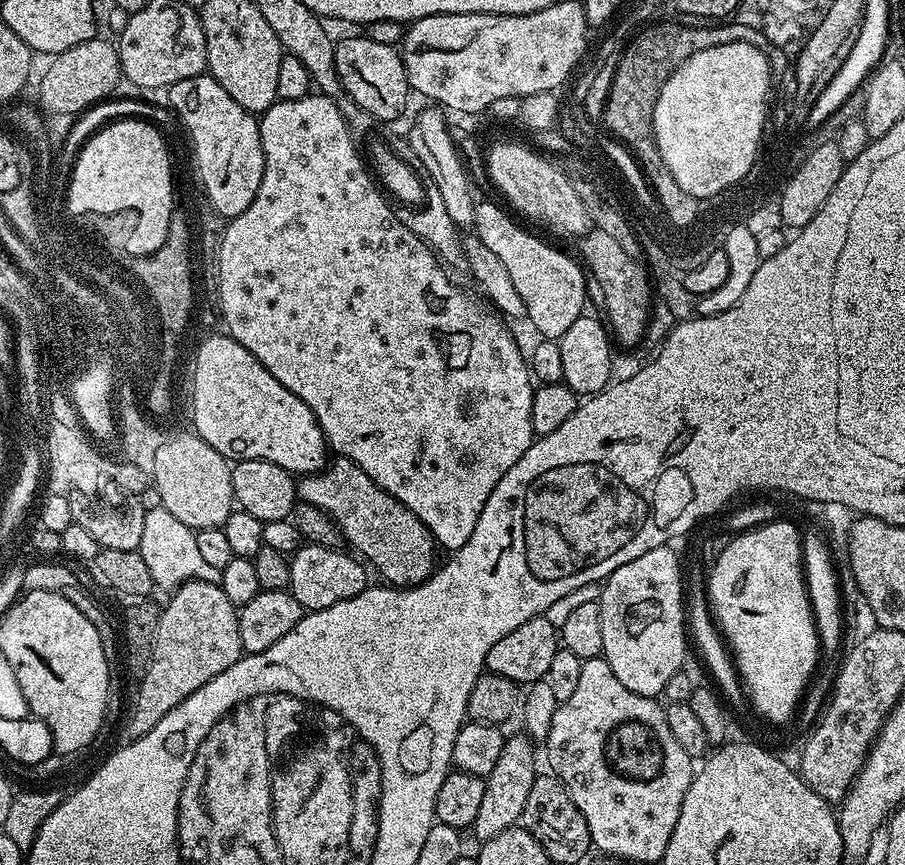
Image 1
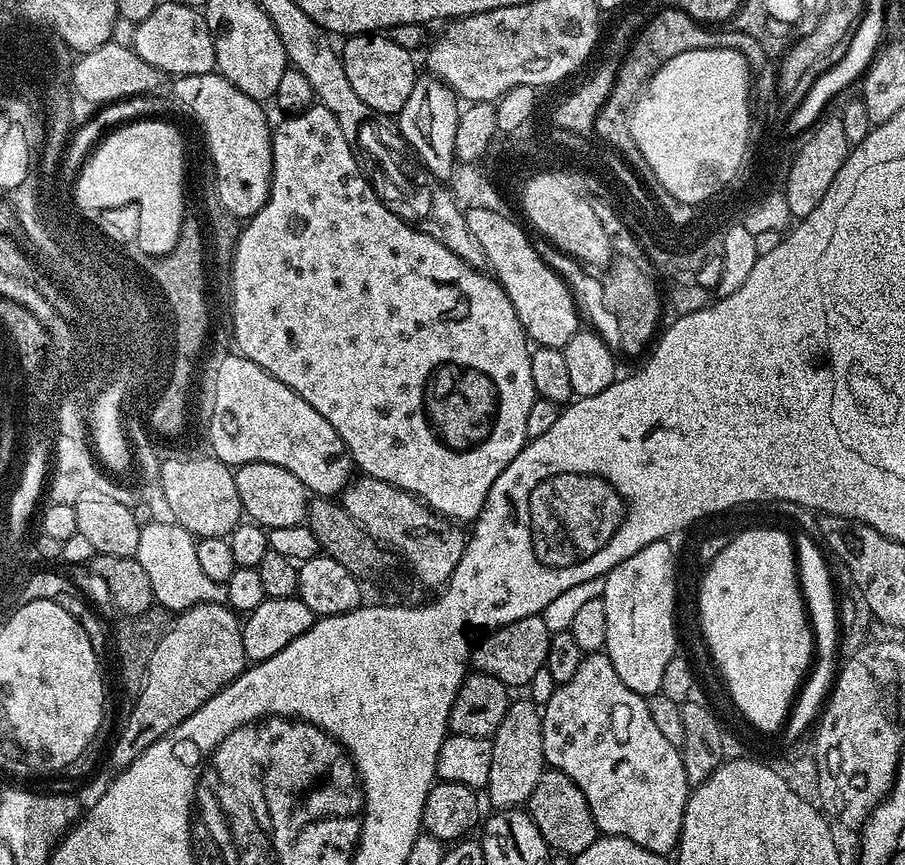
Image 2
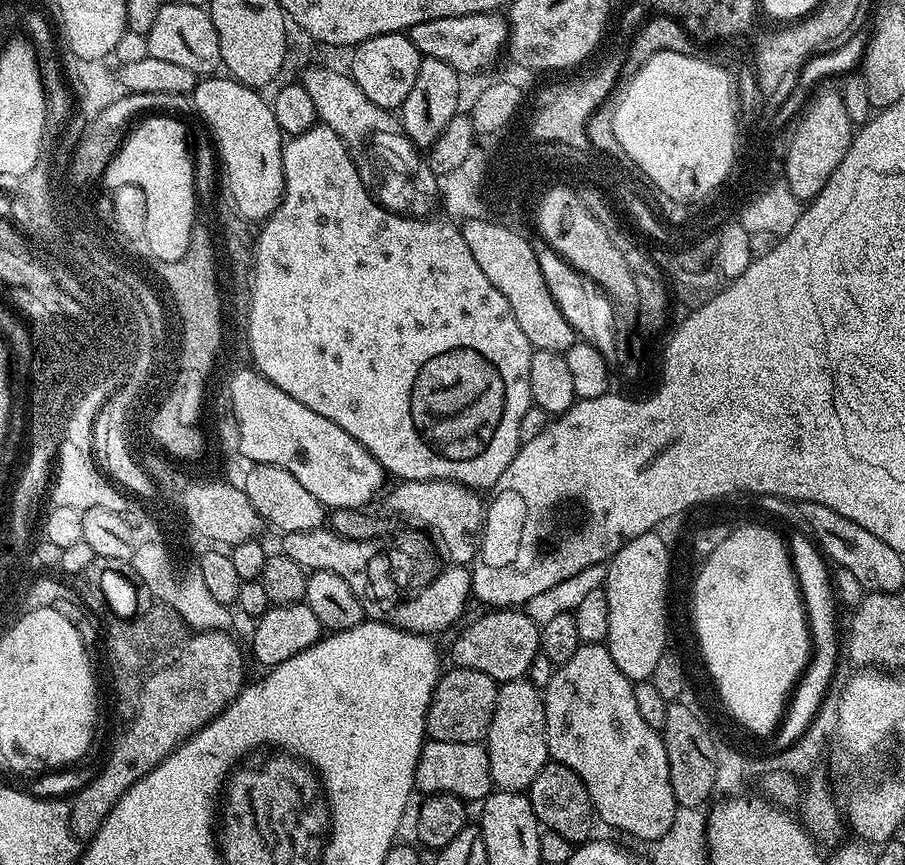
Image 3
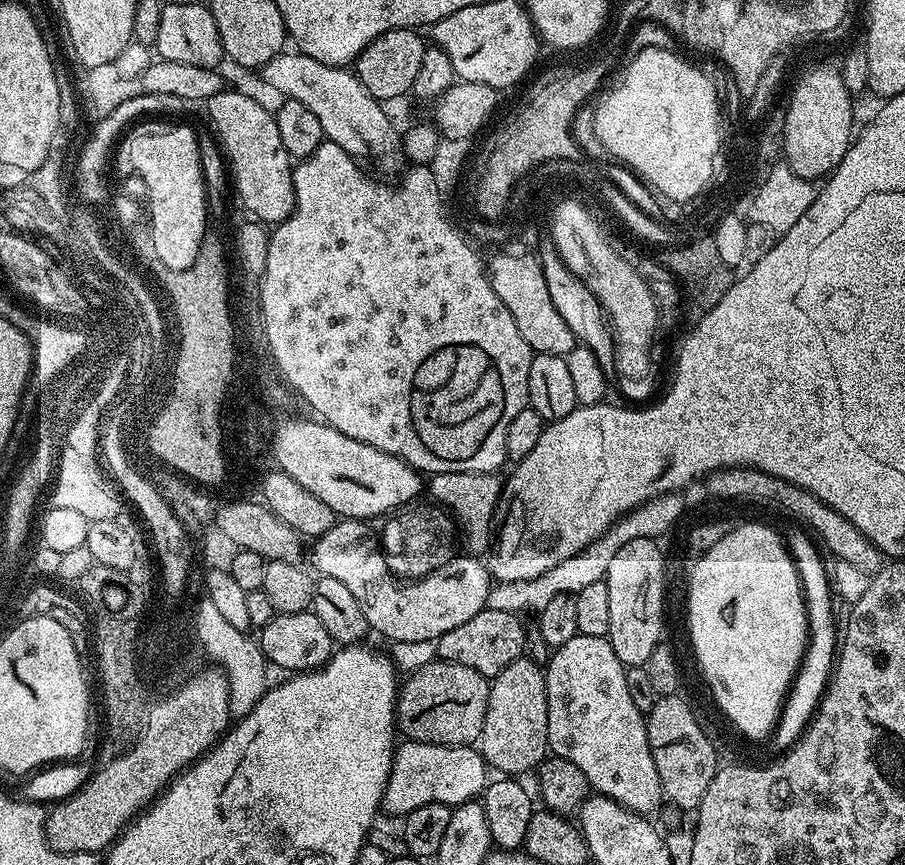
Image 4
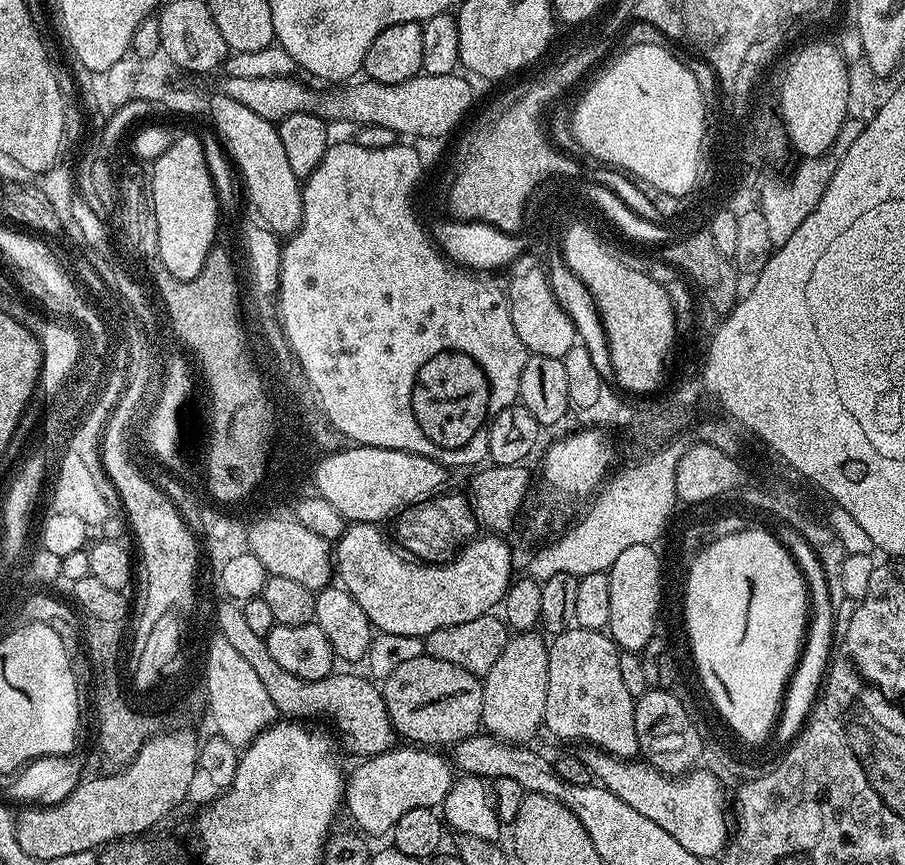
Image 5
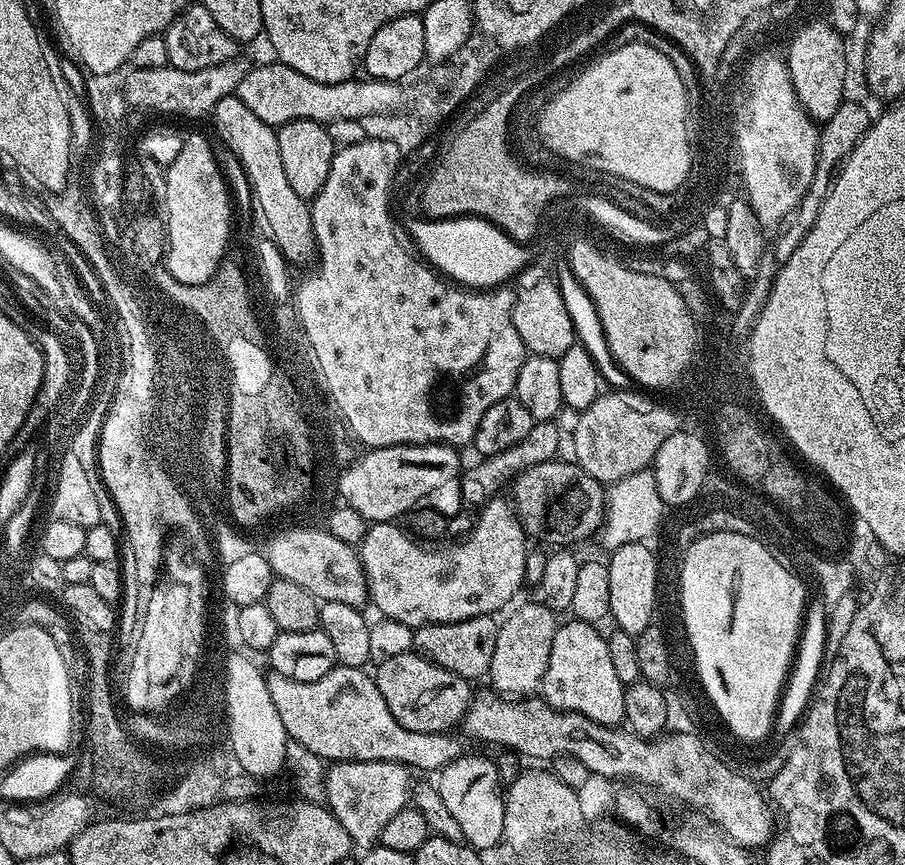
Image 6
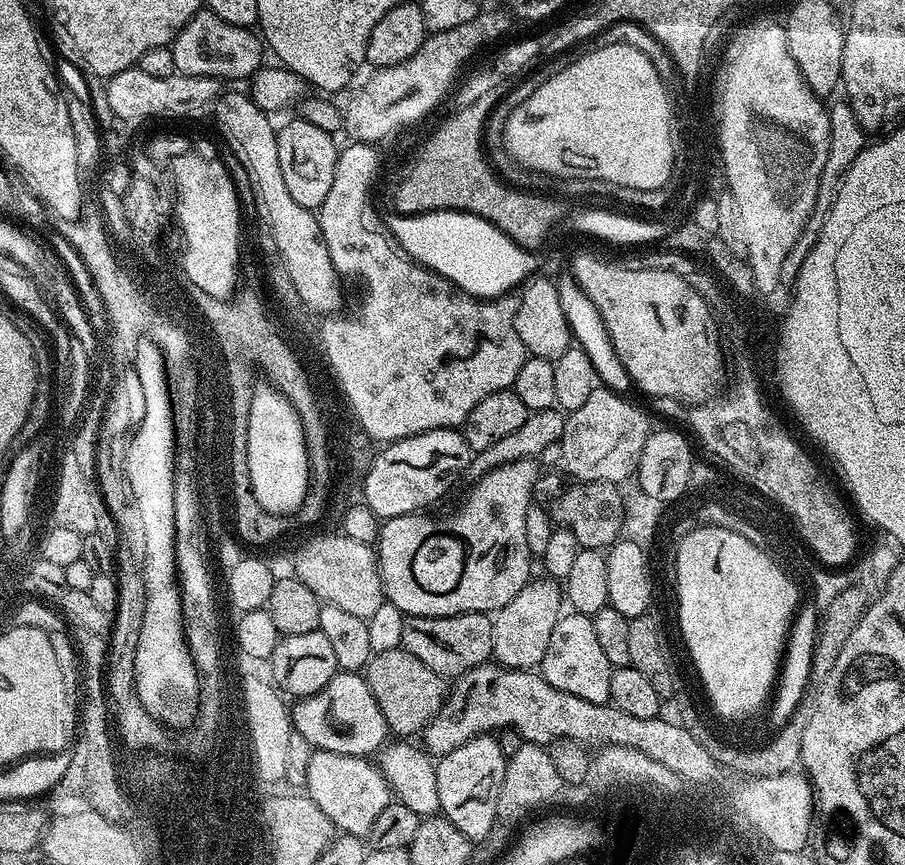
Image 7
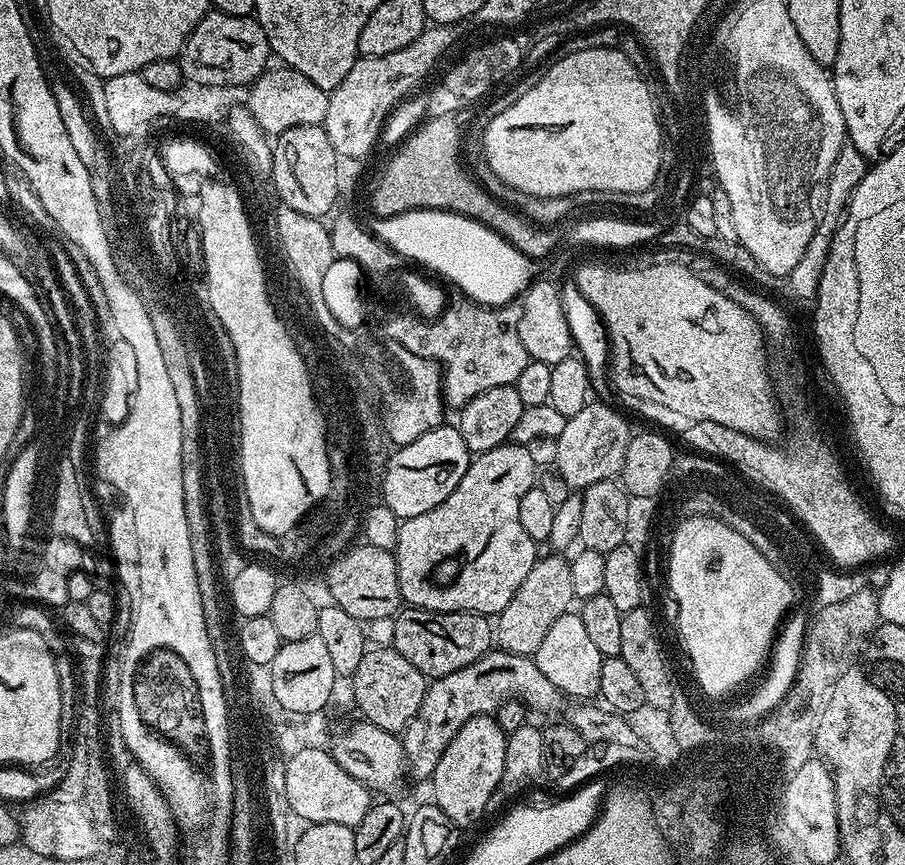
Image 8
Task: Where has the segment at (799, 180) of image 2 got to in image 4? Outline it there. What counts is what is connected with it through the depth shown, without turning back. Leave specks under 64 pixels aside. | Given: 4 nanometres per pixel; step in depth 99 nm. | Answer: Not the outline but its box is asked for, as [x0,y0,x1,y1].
[783,64,854,182]

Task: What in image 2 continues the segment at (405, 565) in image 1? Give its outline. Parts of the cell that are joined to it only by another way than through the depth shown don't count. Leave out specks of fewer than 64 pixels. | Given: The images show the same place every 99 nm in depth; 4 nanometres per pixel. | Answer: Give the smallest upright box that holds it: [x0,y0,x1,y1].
[338,475,466,589]

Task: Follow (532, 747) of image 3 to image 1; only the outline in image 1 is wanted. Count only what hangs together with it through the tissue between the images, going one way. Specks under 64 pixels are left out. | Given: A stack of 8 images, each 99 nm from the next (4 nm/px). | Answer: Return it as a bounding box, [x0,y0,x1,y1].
[474,735,538,842]

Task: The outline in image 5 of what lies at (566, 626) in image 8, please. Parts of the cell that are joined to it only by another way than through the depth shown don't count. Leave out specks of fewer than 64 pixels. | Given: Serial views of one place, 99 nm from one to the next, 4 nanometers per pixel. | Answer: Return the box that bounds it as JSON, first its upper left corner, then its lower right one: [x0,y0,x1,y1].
[543,626,640,757]

